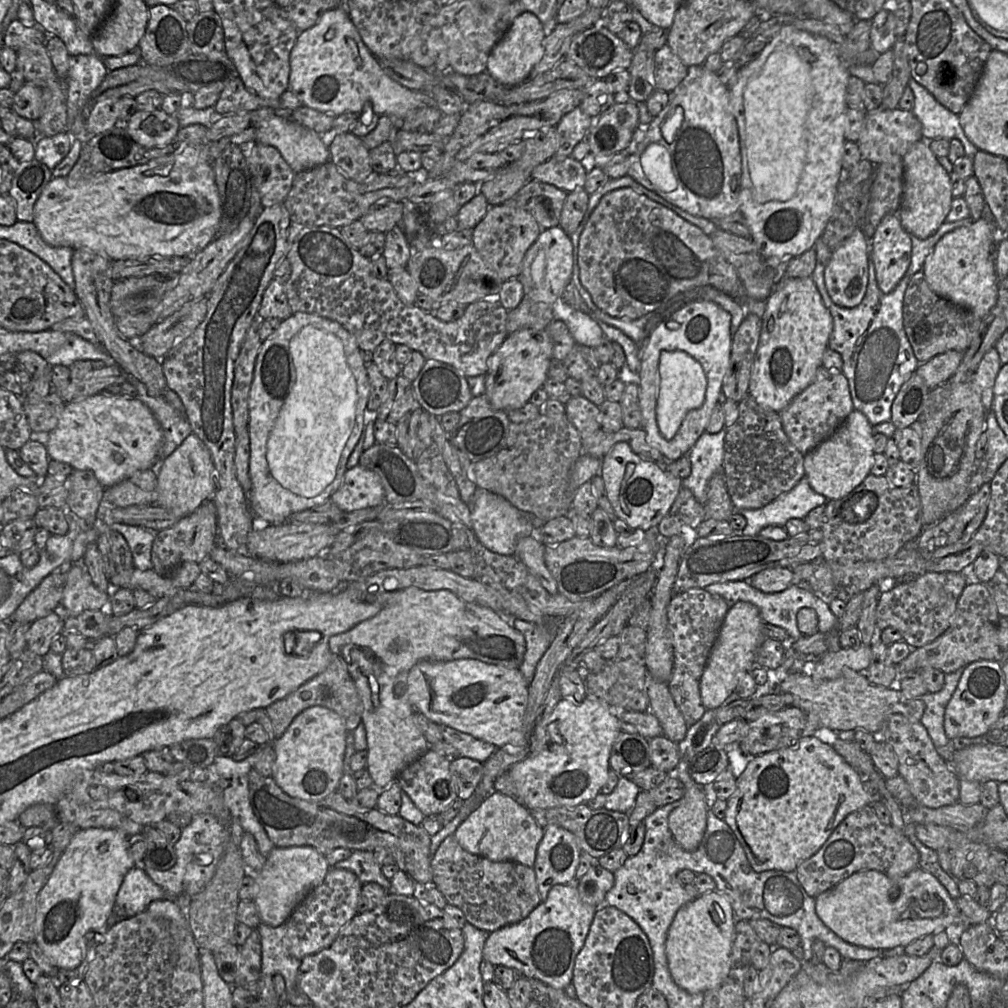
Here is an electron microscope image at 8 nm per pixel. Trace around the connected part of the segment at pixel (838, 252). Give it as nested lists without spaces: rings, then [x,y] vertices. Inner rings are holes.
[[[861,228],[832,252],[824,278],[836,305],[853,308],[862,302],[868,286],[868,258],[866,236]]]

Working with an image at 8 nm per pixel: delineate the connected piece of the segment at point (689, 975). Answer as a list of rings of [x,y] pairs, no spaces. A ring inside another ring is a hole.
[[[717,891],[698,896],[677,911],[667,933],[665,950],[671,977],[680,988],[704,993],[727,976],[736,921],[728,898]]]

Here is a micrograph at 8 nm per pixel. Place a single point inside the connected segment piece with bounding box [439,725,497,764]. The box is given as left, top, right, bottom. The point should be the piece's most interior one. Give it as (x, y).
(466, 745)

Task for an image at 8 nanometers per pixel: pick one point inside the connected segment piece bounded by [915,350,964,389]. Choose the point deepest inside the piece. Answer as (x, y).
(939, 369)

